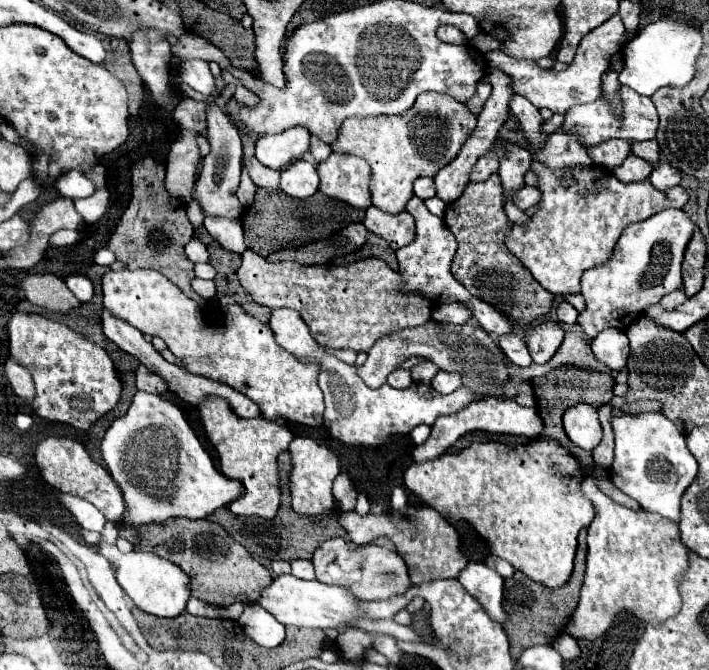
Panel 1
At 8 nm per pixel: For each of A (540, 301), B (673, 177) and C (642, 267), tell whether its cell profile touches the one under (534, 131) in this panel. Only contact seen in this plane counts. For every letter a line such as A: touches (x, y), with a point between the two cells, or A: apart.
A: touches (523, 264)
B: touches (660, 189)
C: touches (620, 236)

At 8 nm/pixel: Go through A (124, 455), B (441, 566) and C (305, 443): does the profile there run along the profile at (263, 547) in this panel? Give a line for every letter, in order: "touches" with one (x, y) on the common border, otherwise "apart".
A: touches (216, 509)
B: touches (340, 524)
C: touches (306, 515)

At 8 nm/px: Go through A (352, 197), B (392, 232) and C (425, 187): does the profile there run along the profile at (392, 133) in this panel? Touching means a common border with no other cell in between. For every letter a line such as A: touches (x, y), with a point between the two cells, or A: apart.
A: touches (368, 166)
B: touches (386, 211)
C: touches (419, 178)

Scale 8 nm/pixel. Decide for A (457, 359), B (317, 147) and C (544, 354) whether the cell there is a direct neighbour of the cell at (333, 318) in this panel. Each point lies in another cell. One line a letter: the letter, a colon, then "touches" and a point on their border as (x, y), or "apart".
A: touches (395, 332)
B: apart
C: apart

